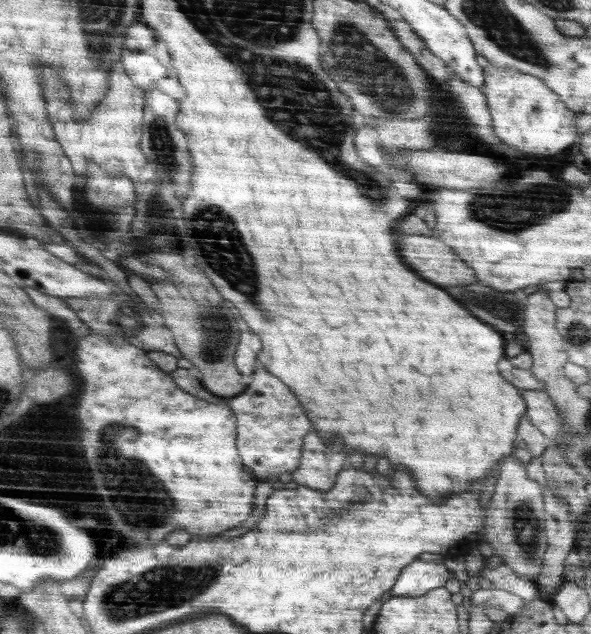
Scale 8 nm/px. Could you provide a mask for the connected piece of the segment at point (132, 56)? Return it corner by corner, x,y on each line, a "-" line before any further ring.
129,51
129,55
125,55
123,67
125,67
125,71
129,71
129,75
133,75
133,81
143,91
151,89
155,85
155,81
167,77
167,69
159,63
159,59
151,57
149,53
143,53
143,51
139,51
139,53

